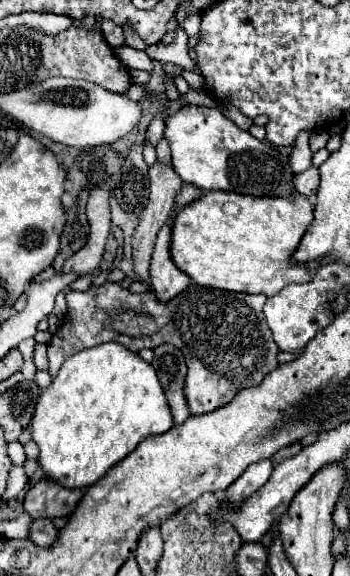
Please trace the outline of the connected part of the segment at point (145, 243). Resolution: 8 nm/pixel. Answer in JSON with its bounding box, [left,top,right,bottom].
[133,161,183,283]

